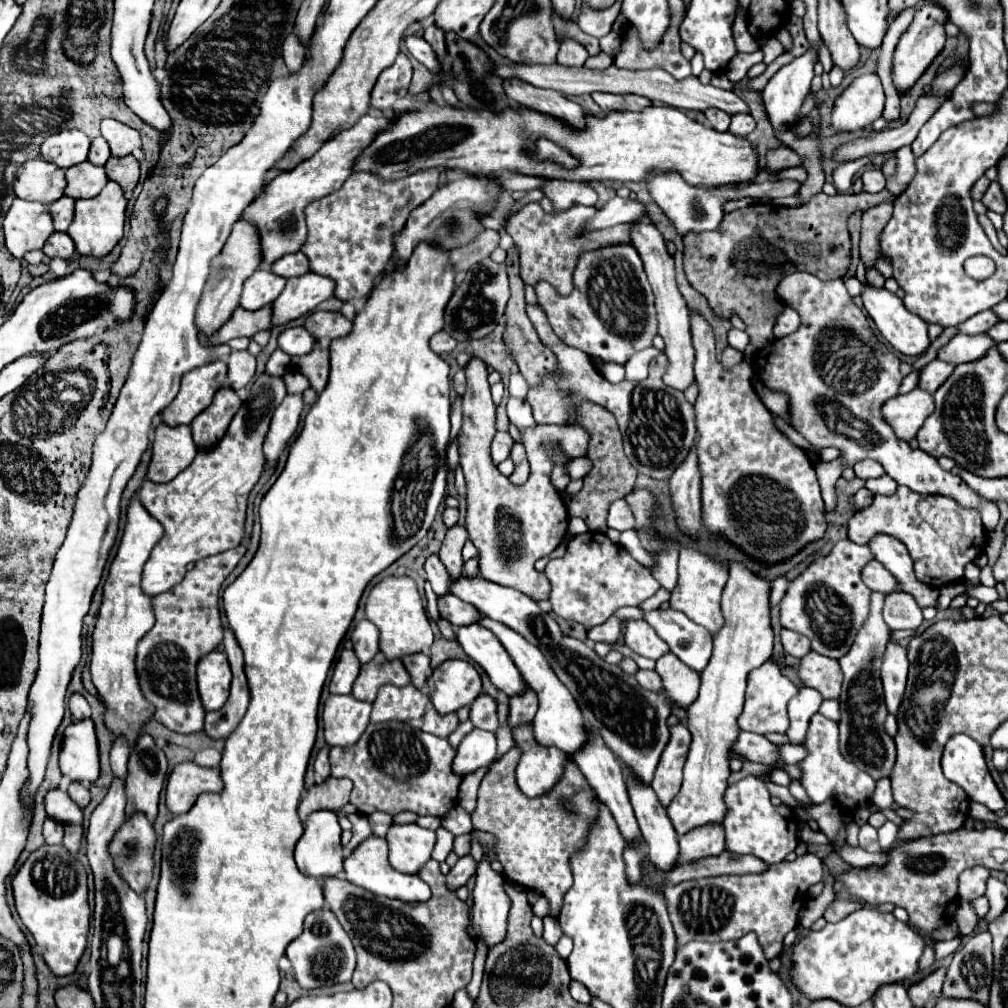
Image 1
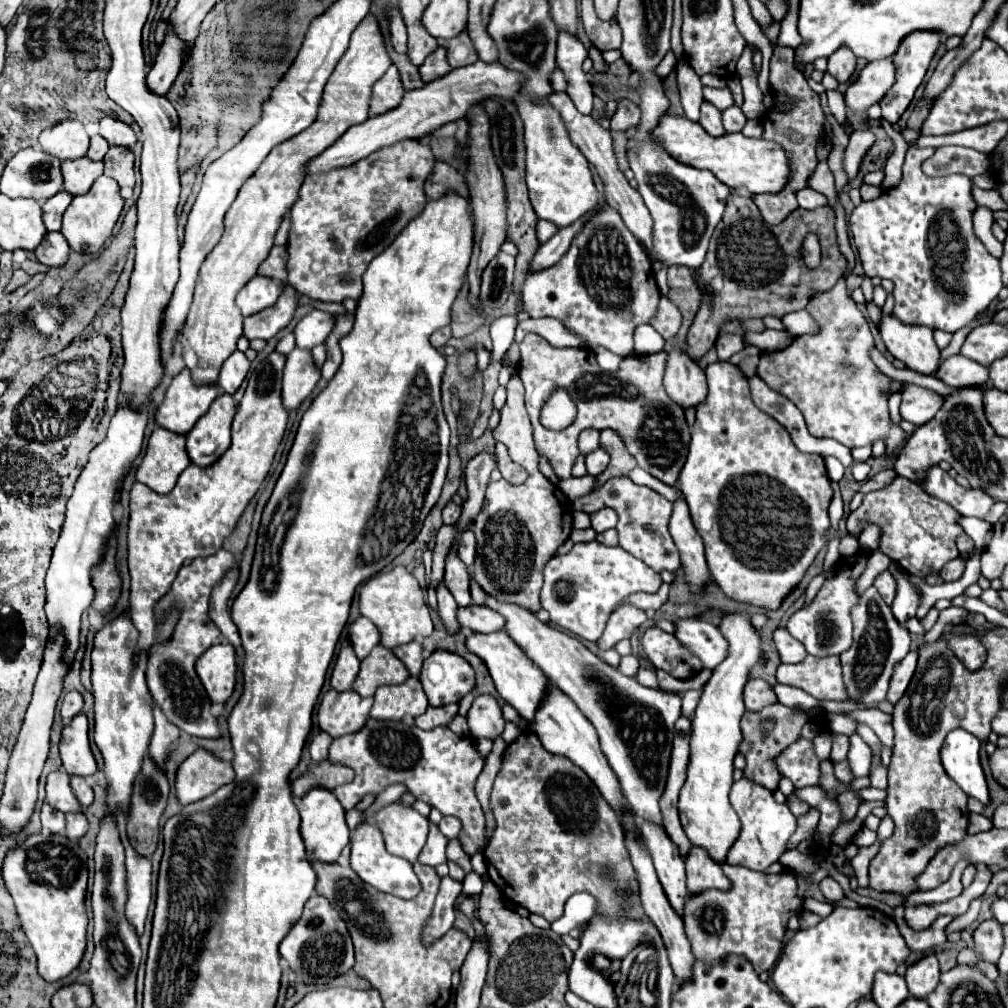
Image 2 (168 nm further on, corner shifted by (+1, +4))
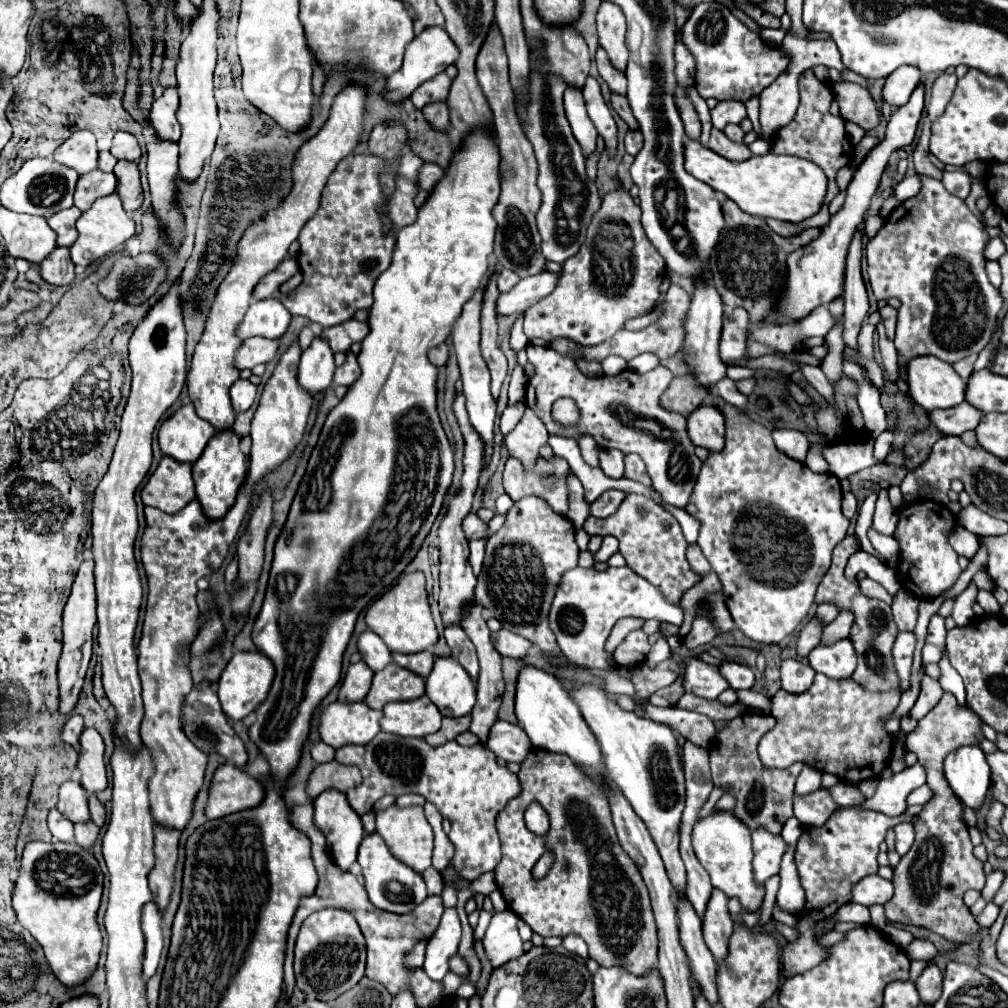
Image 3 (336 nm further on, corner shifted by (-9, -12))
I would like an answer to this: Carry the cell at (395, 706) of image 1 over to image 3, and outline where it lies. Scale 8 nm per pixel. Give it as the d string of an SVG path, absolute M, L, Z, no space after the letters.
M422 696L410 702L388 702L384 706L380 726L384 732L398 736L424 738L426 734L440 730L440 720L440 710L426 696Z

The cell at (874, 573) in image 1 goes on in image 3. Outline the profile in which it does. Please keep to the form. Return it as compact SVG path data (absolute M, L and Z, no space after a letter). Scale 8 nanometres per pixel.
M900 590L894 596L892 612L894 612L894 622L898 630L914 630L916 618L918 618L918 600L914 596L908 596L908 592Z

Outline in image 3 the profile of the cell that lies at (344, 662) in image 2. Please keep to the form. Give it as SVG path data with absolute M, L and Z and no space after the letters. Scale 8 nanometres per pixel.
M362 660L356 662L356 664L350 664L348 672L342 680L338 700L340 702L360 702L360 700L364 700L368 690L370 690L372 676L374 676L374 672Z

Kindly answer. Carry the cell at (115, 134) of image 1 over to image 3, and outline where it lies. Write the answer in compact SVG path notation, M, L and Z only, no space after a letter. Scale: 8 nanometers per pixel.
M116 132L114 134L110 152L118 160L130 160L130 162L138 162L140 154L142 154L140 146L138 146L138 140L132 134L128 134L128 132Z

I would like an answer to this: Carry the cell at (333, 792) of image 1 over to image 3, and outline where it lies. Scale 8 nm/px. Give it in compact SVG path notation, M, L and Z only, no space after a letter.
M336 760L328 764L316 764L310 774L306 794L314 800L318 794L322 794L328 788L348 792L348 788L356 788L360 780L362 780L360 770L354 766L344 766L344 764L338 764Z

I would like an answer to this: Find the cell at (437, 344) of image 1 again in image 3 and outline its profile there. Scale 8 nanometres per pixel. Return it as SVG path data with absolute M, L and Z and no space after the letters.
M438 344L438 346L434 346L432 350L428 350L428 360L434 364L434 366L444 366L446 364L446 360L448 360L448 348L446 348L446 344Z

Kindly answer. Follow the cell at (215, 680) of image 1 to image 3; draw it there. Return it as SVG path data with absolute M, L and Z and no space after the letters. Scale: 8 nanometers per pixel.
M234 652L232 660L226 664L226 668L220 676L220 684L216 690L226 716L236 722L236 720L242 720L244 716L248 716L250 712L254 712L258 708L258 704L262 704L266 700L274 674L276 674L276 670L274 670L272 660L268 656L264 656L262 652Z

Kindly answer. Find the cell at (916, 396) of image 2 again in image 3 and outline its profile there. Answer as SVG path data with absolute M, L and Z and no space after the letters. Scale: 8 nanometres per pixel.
M964 402L950 410L930 412L930 418L946 436L960 436L962 432L974 430L980 424L982 412L978 408L974 408L972 404Z

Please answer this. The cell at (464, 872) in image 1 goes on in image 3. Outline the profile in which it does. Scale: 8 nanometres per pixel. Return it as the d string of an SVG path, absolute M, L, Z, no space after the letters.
M448 908L444 910L440 926L436 928L426 948L424 972L428 974L430 980L440 982L446 976L448 956L458 952L458 942L460 942L460 920L456 908Z

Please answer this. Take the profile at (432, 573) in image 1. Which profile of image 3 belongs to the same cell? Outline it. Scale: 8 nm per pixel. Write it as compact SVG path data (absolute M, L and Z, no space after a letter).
M452 626L452 628L444 630L444 638L452 650L452 656L466 668L470 678L476 682L478 680L478 658L476 658L476 652L474 652L472 642L468 640L466 632L462 628Z

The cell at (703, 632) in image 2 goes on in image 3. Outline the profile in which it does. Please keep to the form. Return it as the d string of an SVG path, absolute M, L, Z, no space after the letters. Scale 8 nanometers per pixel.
M724 662L720 666L720 672L722 676L726 676L726 680L730 682L730 686L734 690L748 690L754 686L756 678L754 678L754 672L748 668L748 666L742 666L742 664L732 664L732 662Z

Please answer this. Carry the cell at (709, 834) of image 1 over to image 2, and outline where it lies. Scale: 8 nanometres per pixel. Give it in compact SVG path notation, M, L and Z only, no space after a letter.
M690 846L688 854L684 856L684 864L686 864L688 892L700 892L706 888L726 890L730 886L730 880L722 872L722 864L716 862L704 848Z

